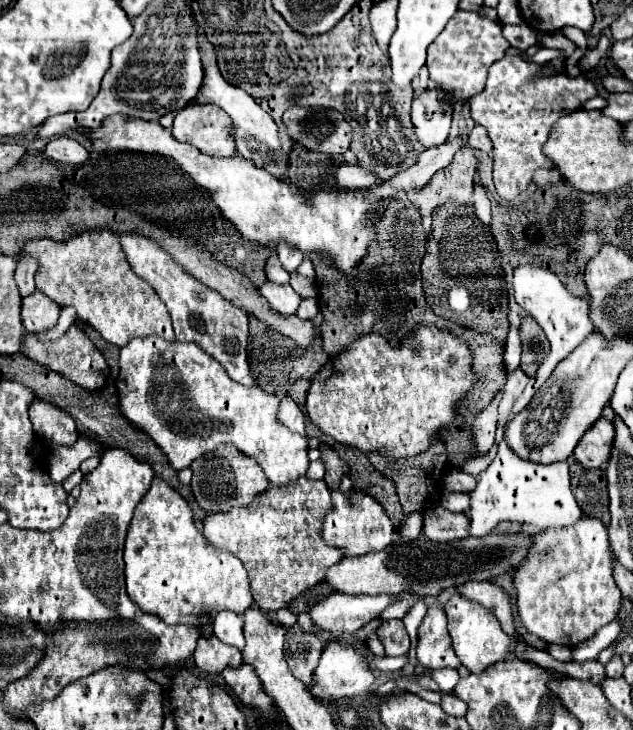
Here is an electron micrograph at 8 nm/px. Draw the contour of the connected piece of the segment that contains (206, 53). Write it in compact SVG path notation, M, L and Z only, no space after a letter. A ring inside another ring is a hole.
M198 28L198 30L200 30L200 34L198 34L200 56L202 56L202 62L204 62L204 86L200 88L200 94L198 94L196 102L198 104L214 102L216 106L224 108L224 112L230 114L230 118L236 122L236 148L238 148L238 154L244 156L246 160L252 160L256 164L256 168L264 168L272 176L276 176L280 180L286 180L286 174L288 174L288 154L284 154L282 148L280 148L276 122L272 120L272 116L268 112L264 112L260 108L260 104L254 102L252 96L248 96L242 88L232 86L232 84L228 84L222 78L222 74L220 74L220 70L216 66L216 48L206 40L202 28Z

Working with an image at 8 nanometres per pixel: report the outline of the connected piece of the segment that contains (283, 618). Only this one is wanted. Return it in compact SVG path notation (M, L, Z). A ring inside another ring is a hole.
M286 608L276 610L276 612L266 612L266 614L268 614L268 618L280 620L280 624L284 624L286 628L292 628L292 626L298 622L298 616L296 616L296 614L292 614L292 612L288 612Z

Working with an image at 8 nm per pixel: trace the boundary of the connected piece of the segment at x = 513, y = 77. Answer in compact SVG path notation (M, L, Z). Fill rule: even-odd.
M504 56L494 62L488 72L486 88L472 96L470 116L476 124L488 130L494 146L494 184L502 200L514 200L532 184L532 174L538 168L552 170L552 162L542 154L542 146L556 118L578 110L588 98L598 96L592 80L578 76L570 80L566 74L536 78L540 64L522 56Z

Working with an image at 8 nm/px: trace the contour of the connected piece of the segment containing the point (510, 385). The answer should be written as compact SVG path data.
M516 368L512 372L506 374L506 386L504 386L504 398L500 402L500 424L504 426L506 424L506 416L508 416L508 410L512 408L512 402L516 402L516 398L522 394L524 386L528 384L528 376Z

